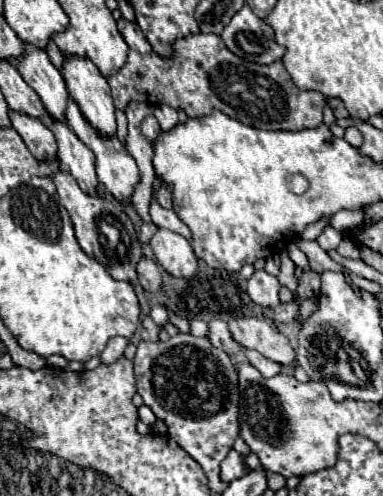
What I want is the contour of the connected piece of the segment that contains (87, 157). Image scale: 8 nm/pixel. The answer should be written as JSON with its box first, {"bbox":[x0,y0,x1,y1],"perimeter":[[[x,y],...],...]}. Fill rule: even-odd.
{"bbox":[45,119,99,195],"perimeter":[[[45,119],[47,127],[55,133],[57,145],[59,145],[59,163],[61,169],[75,177],[79,187],[83,191],[91,191],[91,195],[97,195],[99,179],[95,175],[95,155],[93,151],[79,141],[79,137],[65,125],[53,119]]]}

